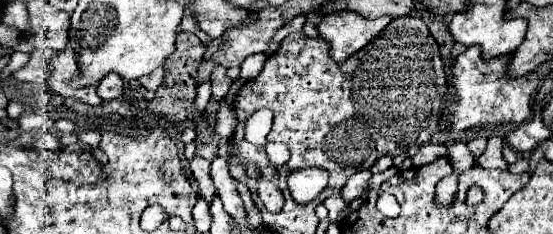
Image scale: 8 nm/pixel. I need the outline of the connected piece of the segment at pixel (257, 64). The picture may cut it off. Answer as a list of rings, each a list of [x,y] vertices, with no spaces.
[[[249,55],[245,61],[243,61],[243,65],[241,65],[241,79],[253,79],[253,77],[257,77],[259,75],[259,71],[263,69],[263,63],[265,63],[265,59],[267,59],[267,55]]]

